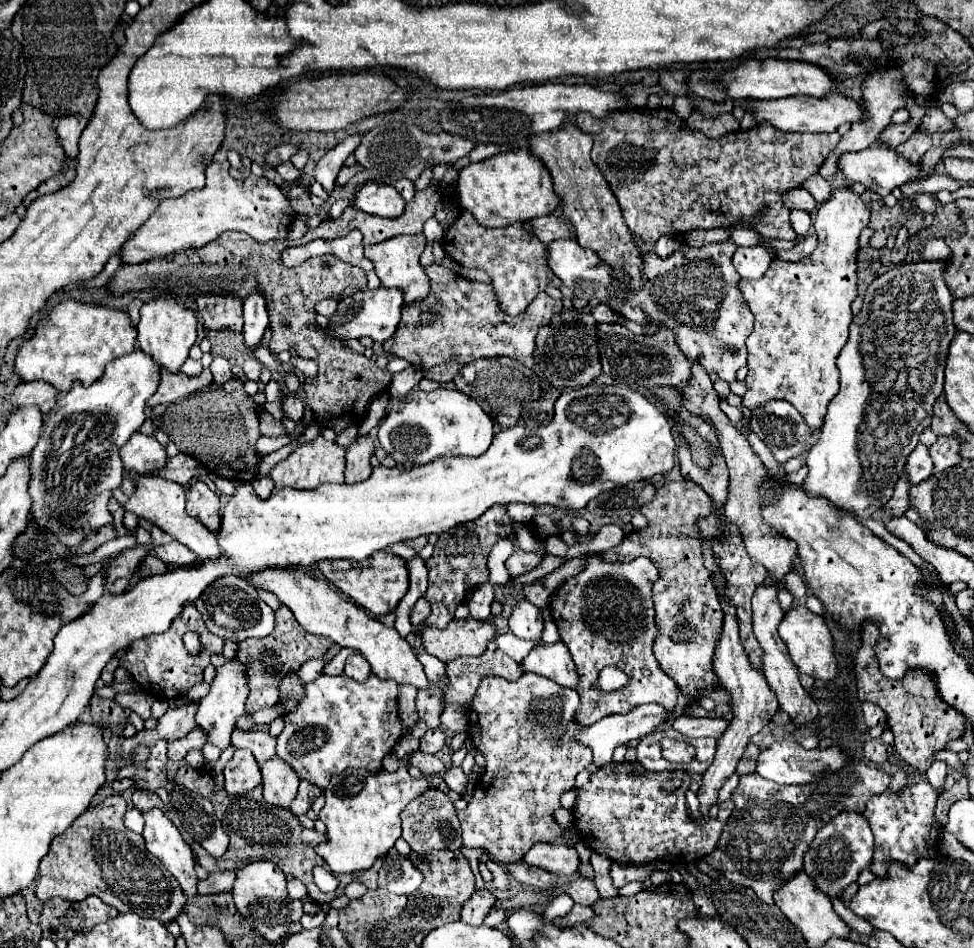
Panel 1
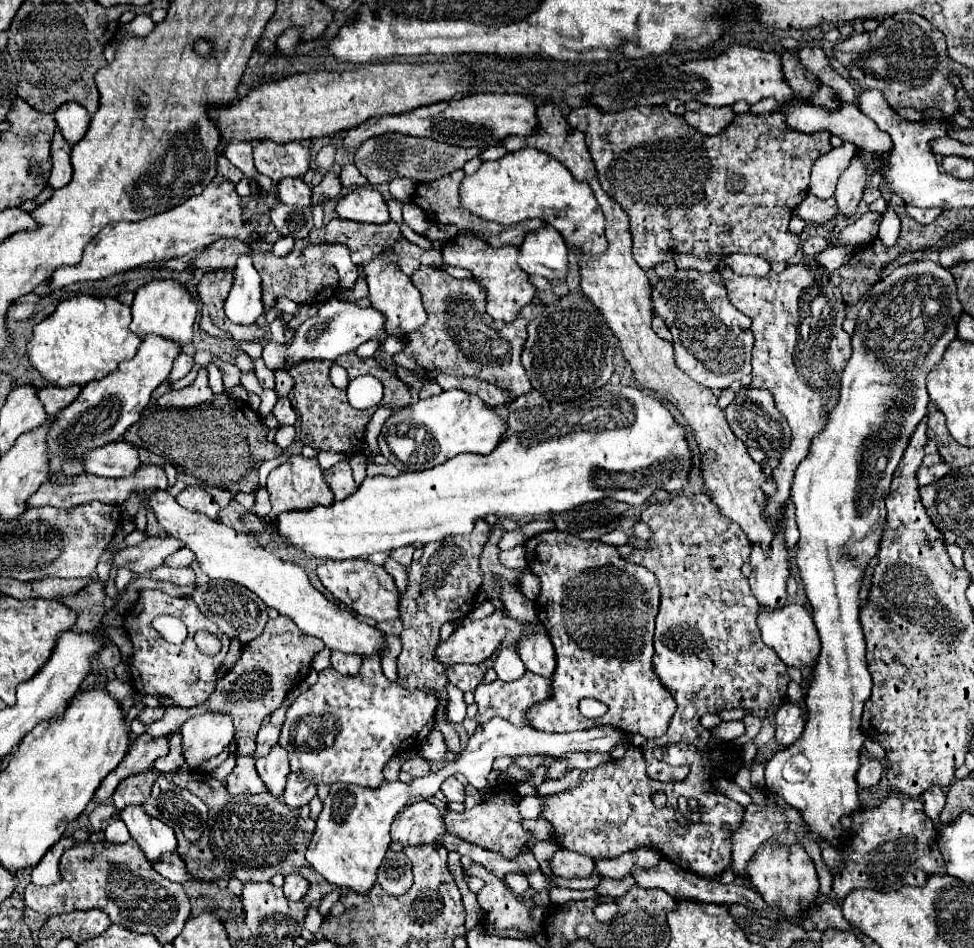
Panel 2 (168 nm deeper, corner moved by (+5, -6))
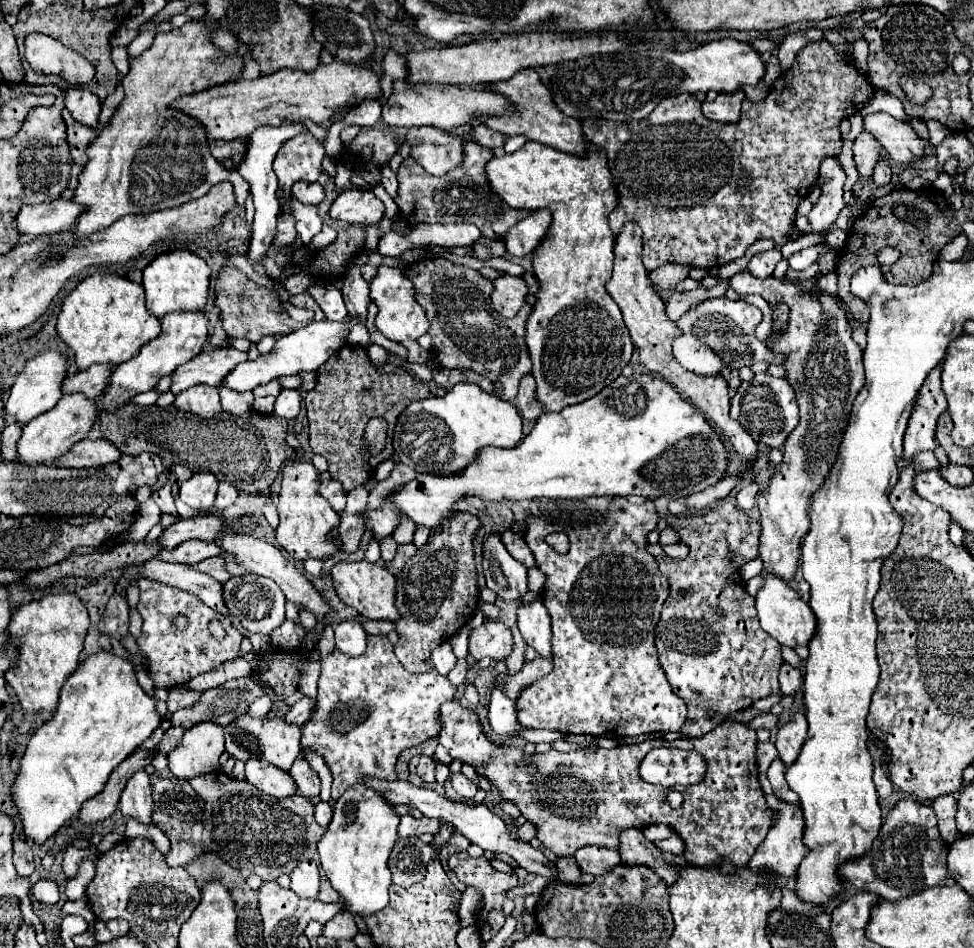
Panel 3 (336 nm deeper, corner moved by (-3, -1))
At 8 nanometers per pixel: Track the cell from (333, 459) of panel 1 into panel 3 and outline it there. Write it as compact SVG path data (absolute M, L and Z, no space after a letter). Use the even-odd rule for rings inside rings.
M286 460L282 466L282 486L280 486L280 500L278 500L278 514L280 524L276 528L278 544L294 558L294 560L308 560L308 558L328 558L338 550L336 542L326 542L326 534L338 526L340 516L338 512L322 498L318 492L320 488L320 472L314 468L312 462L306 460Z

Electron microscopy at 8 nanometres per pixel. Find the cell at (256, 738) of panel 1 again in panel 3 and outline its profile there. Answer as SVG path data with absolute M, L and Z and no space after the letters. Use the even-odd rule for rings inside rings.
M304 698L300 702L296 702L286 714L284 714L284 720L288 724L298 724L302 726L302 722L306 722L306 718L310 718L310 710L314 708L314 702L310 698Z

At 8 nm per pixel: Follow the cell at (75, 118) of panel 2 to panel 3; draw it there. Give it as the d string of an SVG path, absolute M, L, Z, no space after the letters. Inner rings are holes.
M70 88L66 92L66 108L72 118L84 126L98 130L100 118L100 100L90 90L84 88Z

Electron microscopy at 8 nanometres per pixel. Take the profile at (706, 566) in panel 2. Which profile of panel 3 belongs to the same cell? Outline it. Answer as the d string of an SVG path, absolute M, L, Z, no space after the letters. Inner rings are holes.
M720 500L704 514L666 514L664 520L678 532L690 552L684 560L658 558L658 568L670 582L670 596L656 626L656 650L674 694L684 698L688 706L688 718L680 728L680 734L686 738L700 738L702 734L714 730L726 714L746 710L760 698L782 694L778 670L784 664L784 658L778 642L774 642L774 638L760 628L754 610L754 596L746 594L742 584L744 580L740 576L742 566L758 556L760 522L752 520L744 510L728 500Z

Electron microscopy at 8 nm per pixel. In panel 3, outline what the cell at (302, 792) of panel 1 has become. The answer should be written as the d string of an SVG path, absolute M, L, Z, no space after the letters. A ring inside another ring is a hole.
M304 756L296 758L292 768L290 768L290 776L294 778L294 784L298 788L298 792L306 798L314 798L320 794L320 778L318 774L310 768L310 764L306 762Z

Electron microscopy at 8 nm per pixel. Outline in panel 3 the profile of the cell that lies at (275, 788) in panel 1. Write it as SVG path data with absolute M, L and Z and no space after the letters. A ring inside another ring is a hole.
M244 714L242 718L236 718L234 724L226 726L226 752L238 760L246 760L246 748L258 750L254 754L258 754L262 760L288 772L292 762L300 754L300 726L286 724L284 718L266 720L266 718L250 718Z

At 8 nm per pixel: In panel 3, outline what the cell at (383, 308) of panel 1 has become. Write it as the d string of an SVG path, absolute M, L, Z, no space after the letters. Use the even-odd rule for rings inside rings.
M348 314L346 320L342 320L342 322L334 322L334 320L310 322L304 328L298 328L286 336L280 336L270 354L258 356L258 360L254 360L254 362L250 362L250 360L242 362L238 368L234 368L228 374L228 378L222 384L230 386L232 390L238 390L238 392L248 392L260 384L268 384L270 380L276 380L278 376L298 374L298 372L314 372L348 342L348 334L350 334L354 322L362 322L362 318L352 318Z

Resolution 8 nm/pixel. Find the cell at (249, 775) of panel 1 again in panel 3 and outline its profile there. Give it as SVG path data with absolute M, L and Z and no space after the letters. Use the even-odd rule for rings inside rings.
M260 758L246 760L246 780L254 784L258 790L276 798L284 798L296 792L290 774L282 774L282 770L270 766L270 762L264 762Z

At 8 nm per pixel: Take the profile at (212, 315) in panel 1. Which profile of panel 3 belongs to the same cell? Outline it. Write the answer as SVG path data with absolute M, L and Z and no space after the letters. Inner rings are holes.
M222 268L220 274L216 276L216 308L220 310L220 320L222 320L222 326L228 334L228 338L248 338L250 342L260 342L264 336L284 336L292 330L298 328L298 322L294 322L286 312L284 308L280 306L280 300L290 300L292 304L300 306L300 308L310 308L314 312L314 320L324 320L324 312L320 310L320 306L312 300L312 296L308 292L302 292L302 294L296 294L296 296L290 296L284 288L282 288L282 298L264 288L264 286L256 286L246 274L234 270L234 268Z

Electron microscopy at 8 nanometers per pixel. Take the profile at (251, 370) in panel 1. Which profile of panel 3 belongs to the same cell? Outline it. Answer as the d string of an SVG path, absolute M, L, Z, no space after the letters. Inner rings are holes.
M214 348L210 352L200 352L196 358L180 366L172 374L172 392L178 394L180 390L186 390L190 386L196 386L200 382L208 386L220 386L224 378L234 370L238 364L246 362L246 352L240 352L236 348Z

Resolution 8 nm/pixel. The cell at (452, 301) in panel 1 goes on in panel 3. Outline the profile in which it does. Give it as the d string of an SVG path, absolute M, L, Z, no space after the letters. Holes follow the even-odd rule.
M428 256L420 258L414 264L406 266L404 274L414 282L416 288L416 300L418 304L426 310L426 316L430 320L430 330L428 334L432 336L432 358L436 364L442 368L462 368L462 370L474 370L494 382L496 396L504 400L514 400L518 394L518 384L520 380L530 374L530 356L528 356L528 346L526 346L526 318L530 314L530 304L526 304L514 318L504 318L500 316L492 304L490 304L490 292L492 292L492 282L488 278L482 278L480 272L456 264L446 258L438 256Z

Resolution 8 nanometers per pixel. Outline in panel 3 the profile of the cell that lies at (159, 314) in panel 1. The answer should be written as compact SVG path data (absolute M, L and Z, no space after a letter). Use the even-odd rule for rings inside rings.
M176 250L160 254L142 272L142 286L146 292L146 308L156 318L164 318L170 312L200 312L208 298L208 278L210 268L202 258L192 252Z

